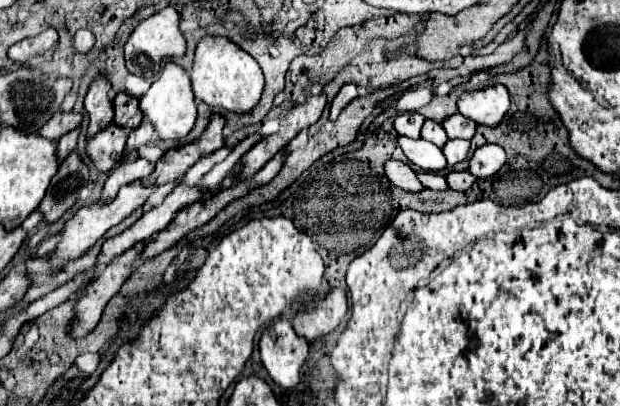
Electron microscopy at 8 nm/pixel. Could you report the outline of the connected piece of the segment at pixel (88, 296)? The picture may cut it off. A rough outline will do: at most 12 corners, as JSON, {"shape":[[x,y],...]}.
{"shape":[[146,242],[126,250],[88,284],[72,336],[86,336],[134,272]]}

